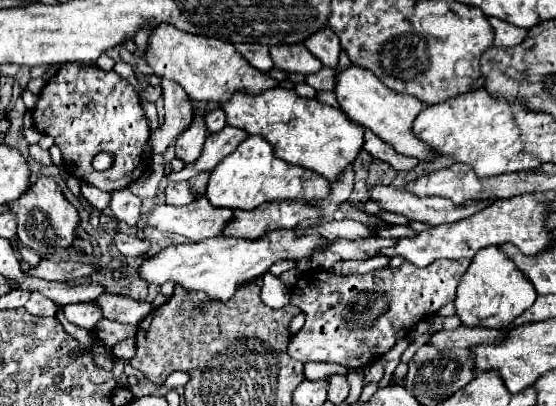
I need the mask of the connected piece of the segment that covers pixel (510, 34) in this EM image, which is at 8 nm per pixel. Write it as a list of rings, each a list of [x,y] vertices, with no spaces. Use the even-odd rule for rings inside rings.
[[[489,17],[489,21],[491,21],[491,27],[495,29],[495,45],[499,45],[499,47],[519,45],[527,35],[527,29],[509,25],[507,21],[501,21],[501,19],[495,19],[495,17]]]

